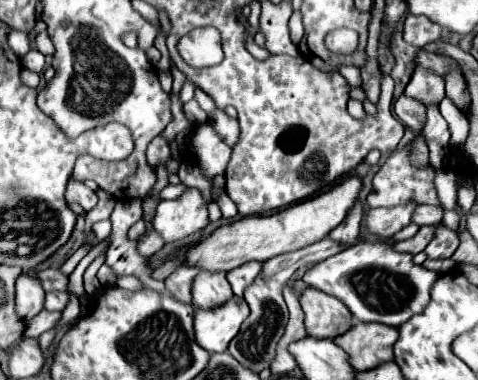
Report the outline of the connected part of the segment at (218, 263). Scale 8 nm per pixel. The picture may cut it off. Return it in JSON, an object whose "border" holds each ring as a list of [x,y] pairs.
{"border":[[[350,176],[330,188],[324,194],[318,194],[310,200],[298,202],[286,210],[280,210],[272,216],[246,216],[232,224],[224,224],[218,228],[212,236],[202,240],[196,248],[192,248],[186,256],[190,256],[190,264],[198,264],[202,270],[210,272],[228,272],[236,266],[242,266],[250,260],[264,262],[268,258],[280,256],[290,250],[304,248],[308,244],[314,244],[322,238],[326,238],[342,220],[348,216],[350,208],[358,202],[358,196],[362,192],[362,178]]]}

